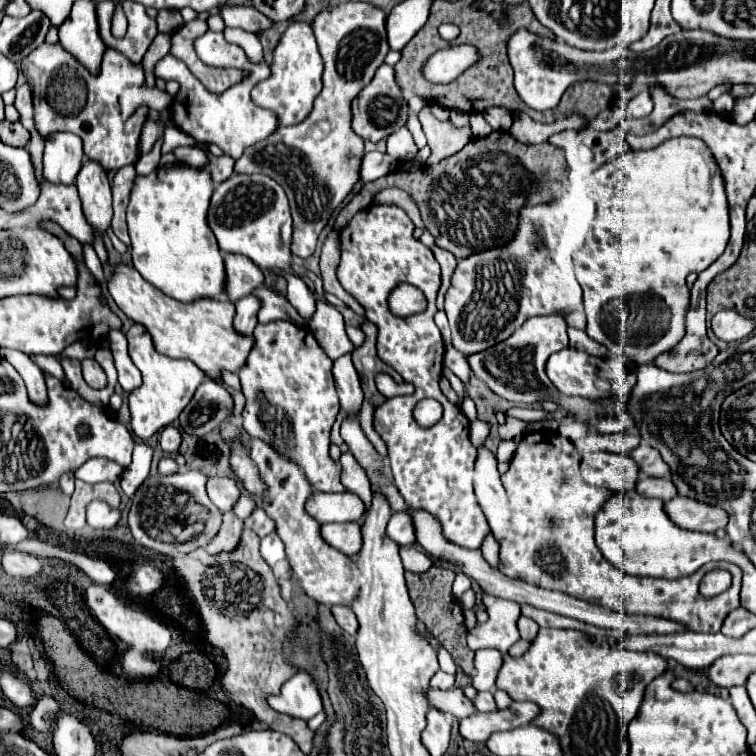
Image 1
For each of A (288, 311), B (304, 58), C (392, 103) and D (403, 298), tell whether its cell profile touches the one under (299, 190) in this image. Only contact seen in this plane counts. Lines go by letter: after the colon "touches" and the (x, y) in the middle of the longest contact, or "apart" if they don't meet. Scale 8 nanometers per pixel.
A: apart
B: touches (321, 79)
C: touches (352, 106)
D: apart

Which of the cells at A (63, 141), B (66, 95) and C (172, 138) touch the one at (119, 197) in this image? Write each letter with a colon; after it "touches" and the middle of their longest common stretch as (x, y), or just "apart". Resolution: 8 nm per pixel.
A: apart
B: touches (125, 165)
C: apart

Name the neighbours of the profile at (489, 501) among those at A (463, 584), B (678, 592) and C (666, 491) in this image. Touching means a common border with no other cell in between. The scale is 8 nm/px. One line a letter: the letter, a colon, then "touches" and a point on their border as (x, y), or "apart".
A: apart
B: touches (508, 504)
C: apart

